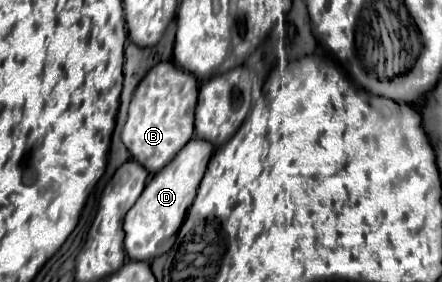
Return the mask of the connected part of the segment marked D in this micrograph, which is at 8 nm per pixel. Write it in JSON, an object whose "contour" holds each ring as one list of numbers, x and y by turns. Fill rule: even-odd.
{"contour":[[191,139,179,155,157,175,153,175,137,199,137,203,129,209,125,217,125,251,131,261,147,261,151,263,155,257,171,251,175,243,175,235,191,207,199,181,207,169,207,163,213,155,213,145,201,139]]}

